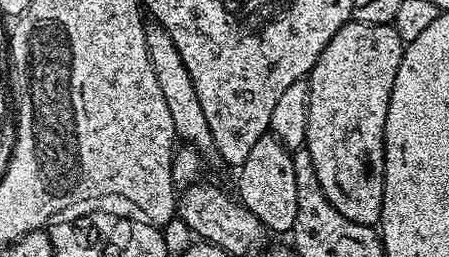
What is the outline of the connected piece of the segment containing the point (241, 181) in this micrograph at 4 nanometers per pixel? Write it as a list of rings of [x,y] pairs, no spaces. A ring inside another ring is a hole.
[[[264,135],[256,146],[252,146],[248,158],[244,158],[237,172],[237,199],[249,212],[256,214],[267,233],[293,233],[296,222],[296,166],[291,149],[284,147],[275,136]]]

